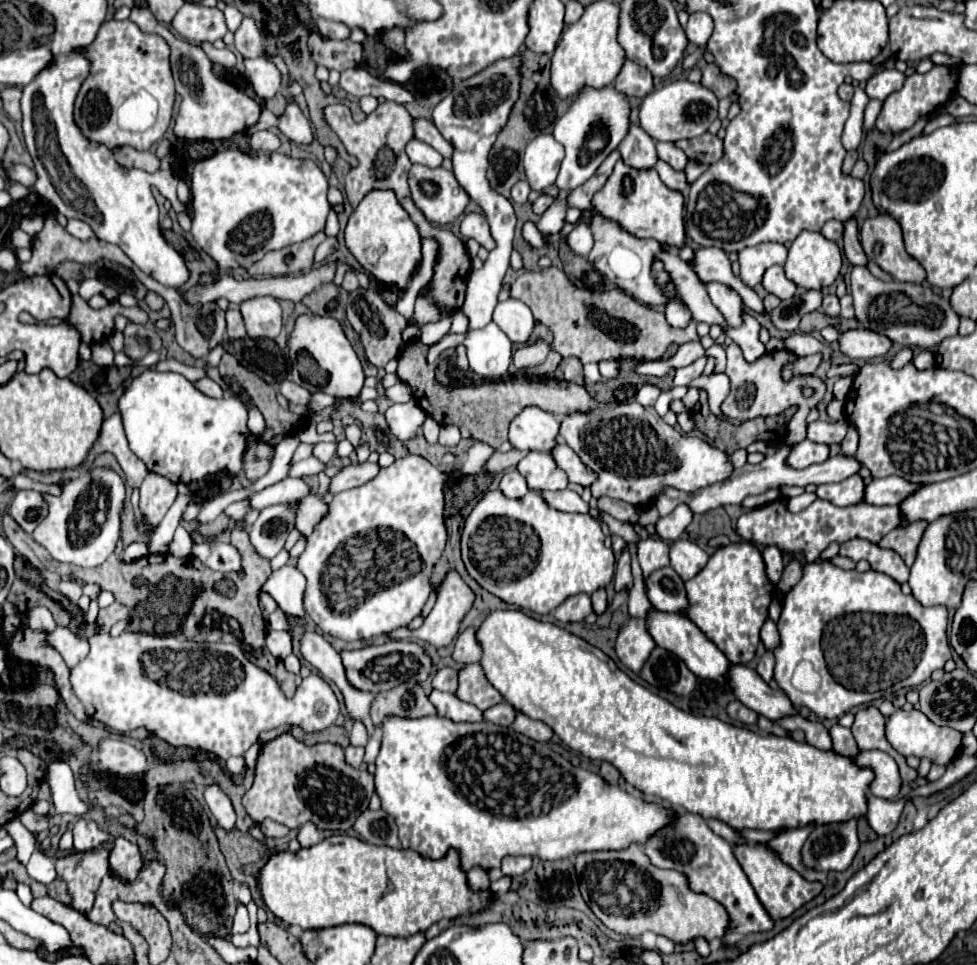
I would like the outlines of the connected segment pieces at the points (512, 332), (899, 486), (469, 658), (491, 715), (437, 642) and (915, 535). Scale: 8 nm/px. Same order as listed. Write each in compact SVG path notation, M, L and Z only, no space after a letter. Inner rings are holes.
M507 298L499 302L493 312L493 322L509 336L513 344L529 342L533 326L535 326L533 314L517 298Z
M887 476L887 478L875 478L867 488L865 488L865 502L875 504L875 506L885 506L885 504L901 504L909 492L917 492L921 484L909 484L907 480L901 480L901 476Z
M467 628L459 634L453 650L453 660L457 664L473 664L481 660L481 646L475 640L475 628Z
M501 702L501 704L495 704L493 708L487 708L483 712L483 720L489 720L489 722L501 724L501 726L511 726L515 720L515 710L511 704Z
M451 570L439 588L437 604L425 618L423 626L415 630L415 638L425 640L435 648L449 646L455 640L459 632L459 622L471 608L471 604L473 604L471 588L459 578L455 570Z
M917 520L917 524L909 524L909 528L895 528L881 538L879 546L895 550L903 558L903 562L911 566L917 556L917 546L921 542L925 528L927 528L925 520Z

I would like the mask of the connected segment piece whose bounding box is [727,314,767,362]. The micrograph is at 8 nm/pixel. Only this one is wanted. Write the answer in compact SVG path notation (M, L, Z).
M745 314L743 320L745 320L743 326L739 326L739 328L729 328L729 330L727 330L727 336L729 336L735 344L741 346L743 356L745 356L747 362L755 362L755 360L761 358L767 350L765 350L765 346L763 346L761 340L759 340L759 322L757 322L757 318L751 316L751 314Z

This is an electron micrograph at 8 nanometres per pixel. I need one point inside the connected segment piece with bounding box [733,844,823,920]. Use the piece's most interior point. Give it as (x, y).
(782, 890)

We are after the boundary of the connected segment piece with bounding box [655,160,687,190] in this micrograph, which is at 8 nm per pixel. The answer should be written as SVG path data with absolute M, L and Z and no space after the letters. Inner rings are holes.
M657 160L655 164L655 170L659 172L661 180L671 188L671 190L685 190L687 188L687 178L685 178L685 172L677 172L673 168L669 168L669 164L665 164L663 160Z

